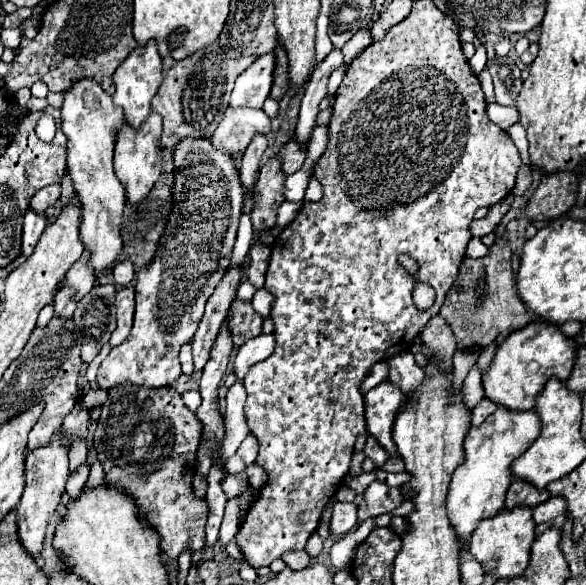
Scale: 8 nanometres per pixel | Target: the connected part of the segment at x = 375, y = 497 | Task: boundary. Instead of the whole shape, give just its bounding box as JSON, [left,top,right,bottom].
[358,480,406,520]

